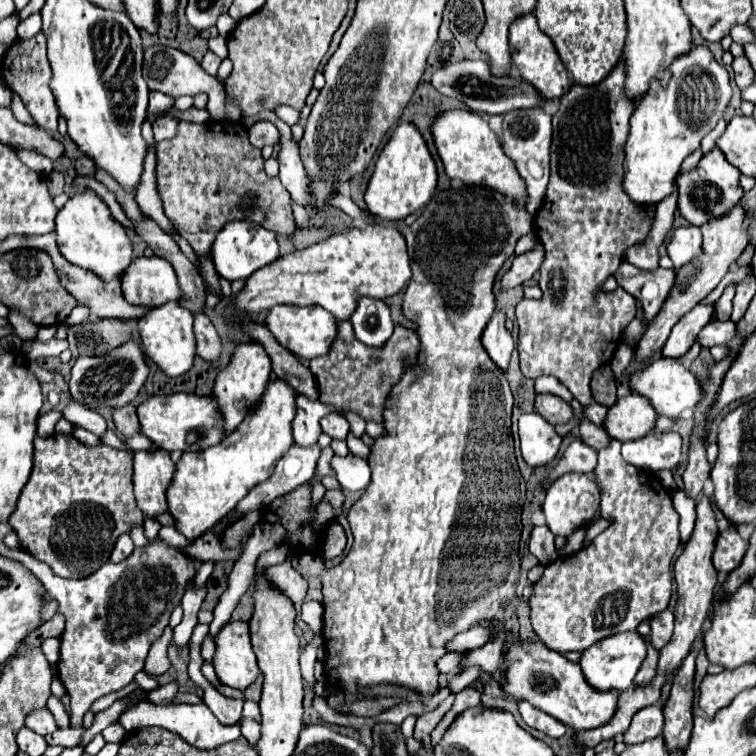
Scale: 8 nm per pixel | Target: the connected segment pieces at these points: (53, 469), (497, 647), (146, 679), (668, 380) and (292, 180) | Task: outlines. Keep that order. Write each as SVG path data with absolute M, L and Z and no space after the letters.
M51 434L53 438L35 438L33 472L21 492L9 524L21 538L21 546L35 558L47 562L57 576L83 578L99 570L111 556L113 542L135 524L143 524L143 514L133 496L133 452L115 450L111 446L83 446L71 434Z
M499 634L485 646L473 650L467 654L467 658L461 662L461 666L475 666L479 664L485 672L495 672L503 664L503 648L505 648L505 636Z
M140 671L135 675L132 683L136 683L141 689L147 692L159 687L159 683L143 671Z
M659 358L659 360L651 362L647 368L643 368L641 372L633 374L631 388L633 388L633 392L649 398L653 408L657 410L657 414L667 416L667 418L679 418L683 414L683 410L693 410L705 394L697 376L691 370L687 370L679 360L671 360L671 358Z
M270 112L266 117L270 120L279 134L281 134L281 140L279 140L279 180L283 182L283 186L287 188L287 192L291 194L291 198L301 204L301 206L307 206L311 208L313 202L309 198L309 192L307 192L307 174L305 174L305 168L303 168L303 162L301 162L301 156L299 156L299 144L297 140L293 138L291 134L291 128L281 122L274 112Z

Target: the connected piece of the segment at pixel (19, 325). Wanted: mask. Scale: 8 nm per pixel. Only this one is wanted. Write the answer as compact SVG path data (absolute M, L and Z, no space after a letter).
M11 310L8 316L10 324L15 328L15 334L24 342L33 341L37 336L39 327L33 324L17 310Z

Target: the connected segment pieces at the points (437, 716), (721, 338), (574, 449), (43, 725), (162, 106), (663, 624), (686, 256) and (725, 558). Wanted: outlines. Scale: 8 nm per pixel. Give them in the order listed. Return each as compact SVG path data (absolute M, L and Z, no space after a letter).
M451 694L451 696L449 696L445 702L441 702L441 704L439 704L435 710L421 714L421 716L417 718L417 724L415 724L413 738L415 738L415 740L421 740L423 736L431 734L431 730L437 726L437 722L443 718L443 714L445 714L445 712L451 708L453 700L455 700L455 694Z
M727 320L727 322L709 322L701 334L699 334L699 342L701 346L715 346L715 344L727 344L731 340L735 340L739 336L739 330L737 330L737 324Z
M573 440L565 450L565 454L559 458L555 470L549 474L547 484L553 482L553 478L559 478L561 474L567 474L567 472L589 474L593 472L593 466L597 466L597 450L587 446L583 440Z
M39 708L39 710L29 712L29 716L25 718L25 726L31 728L33 732L41 734L41 736L51 734L51 732L57 730L55 718L53 718L53 714L49 712L49 708Z
M149 92L149 120L155 120L157 114L169 110L171 98L161 92Z
M663 610L659 616L651 618L651 636L649 642L653 642L655 650L663 650L673 636L673 614L671 610Z
M683 226L673 230L673 238L667 246L667 254L675 268L681 268L703 254L701 250L701 230L697 226Z
M731 526L727 530L723 530L717 538L717 546L715 546L715 554L713 554L715 570L719 574L733 572L741 564L747 548L749 548L747 540L743 540L737 530L733 530Z

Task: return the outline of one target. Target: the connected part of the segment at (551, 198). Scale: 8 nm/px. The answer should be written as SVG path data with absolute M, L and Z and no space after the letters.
M623 58L619 60L619 64L609 72L609 76L605 80L601 80L597 86L581 86L581 84L573 84L571 90L561 98L561 106L557 110L557 114L553 116L553 144L551 144L551 180L547 186L547 196L545 196L545 206L537 212L535 216L535 234L541 240L541 244L545 246L545 262L541 266L541 280L539 280L539 288L543 290L543 298L541 300L521 300L517 304L517 324L519 324L519 340L517 340L517 350L519 350L519 360L521 360L521 372L525 378L539 378L539 376L555 376L561 384L565 384L571 394L583 404L589 406L591 398L591 390L589 390L589 380L591 374L601 368L603 364L611 362L615 350L617 350L617 342L621 338L623 328L635 318L637 314L637 302L631 294L627 294L623 288L617 288L613 292L603 292L601 284L619 268L619 264L623 262L623 252L629 246L641 244L647 234L649 228L653 226L655 220L655 206L647 206L647 204L639 204L633 202L627 192L623 190L623 158L625 158L625 140L629 134L629 116L635 110L635 102L625 94L625 62Z

